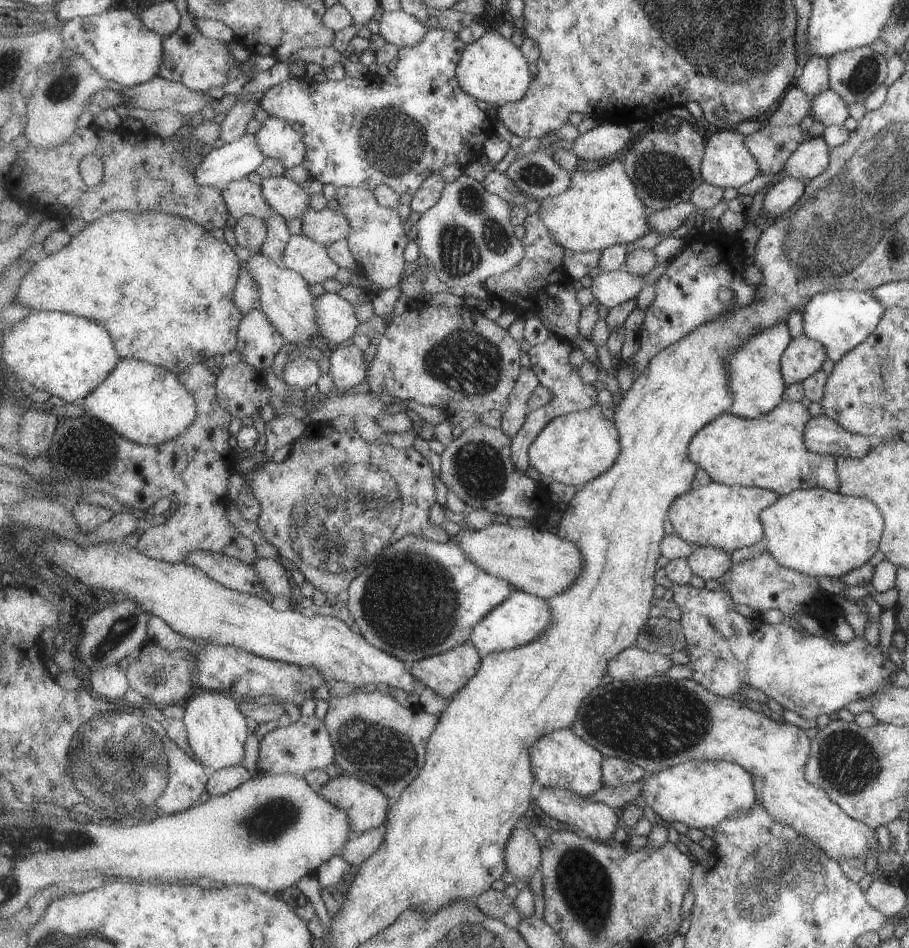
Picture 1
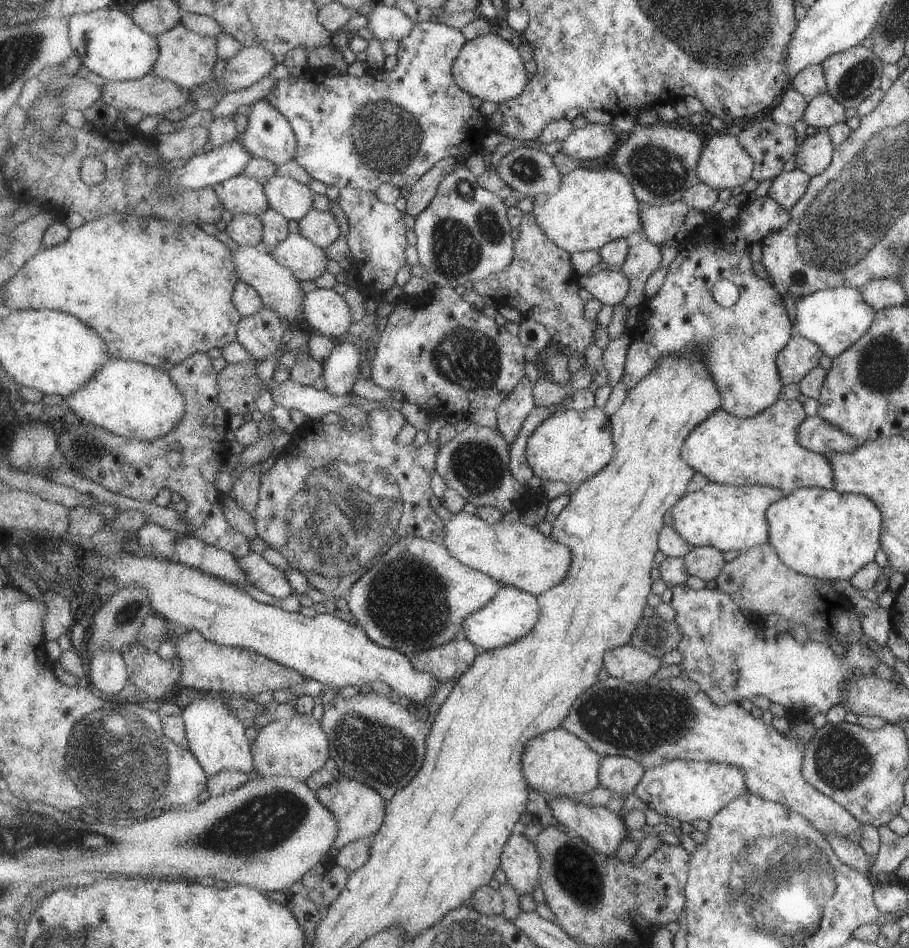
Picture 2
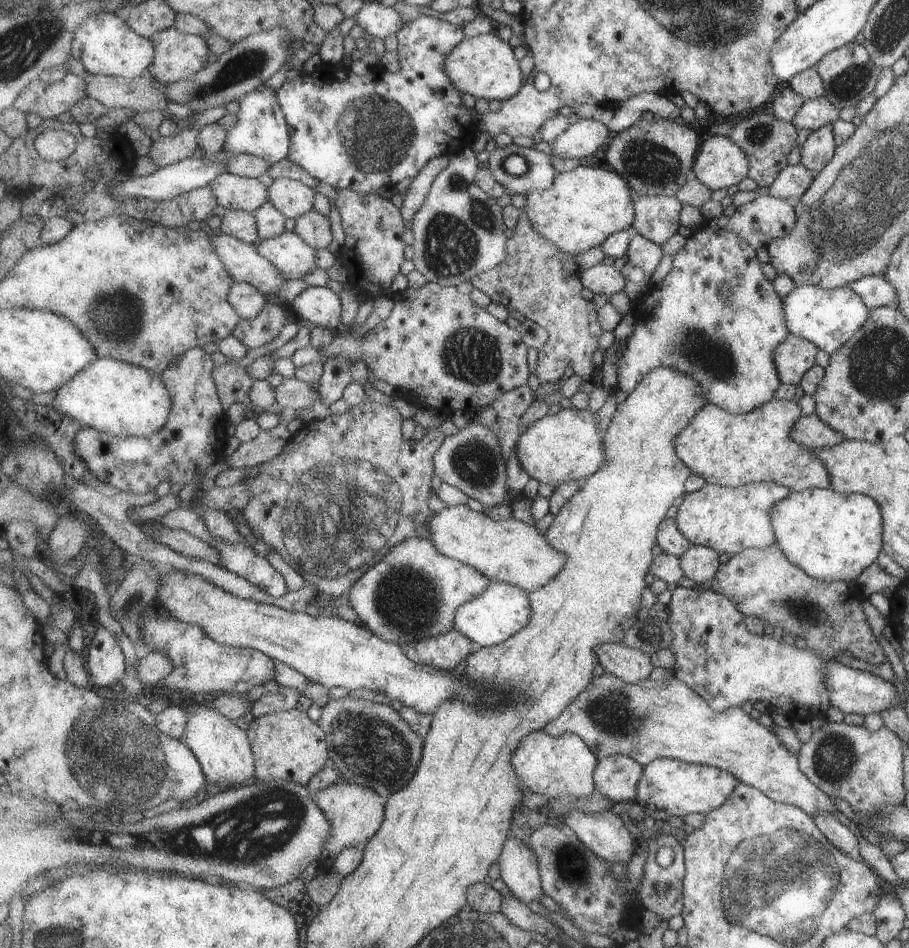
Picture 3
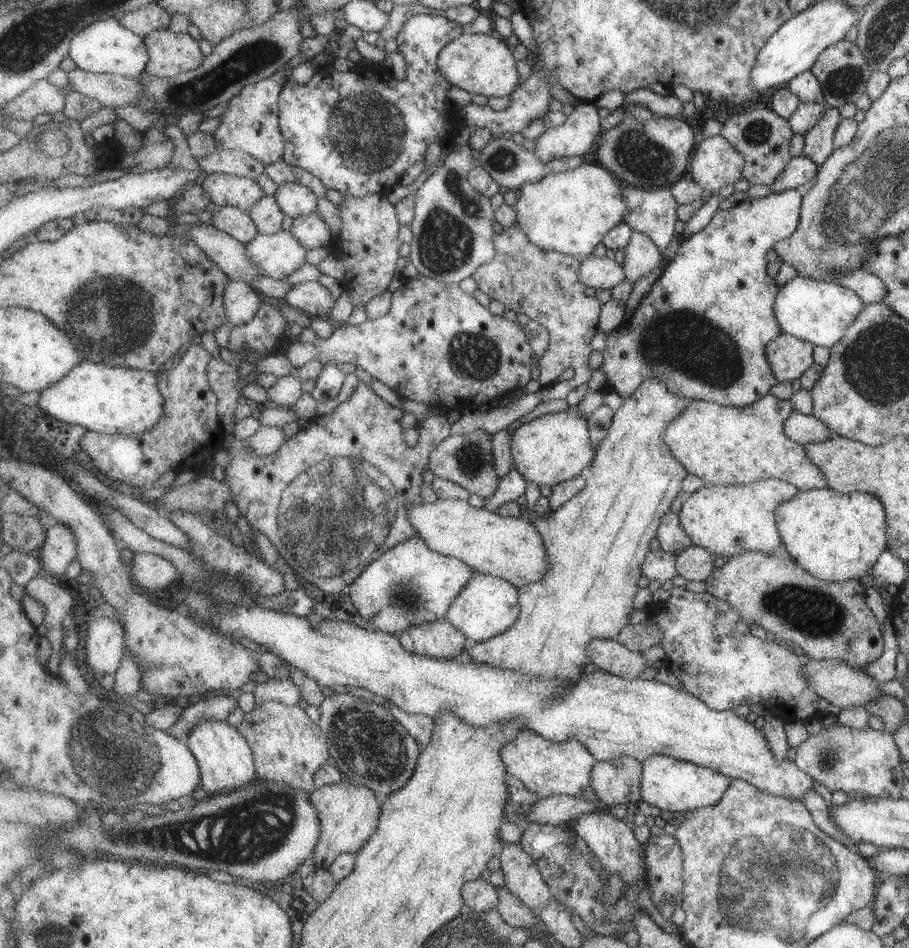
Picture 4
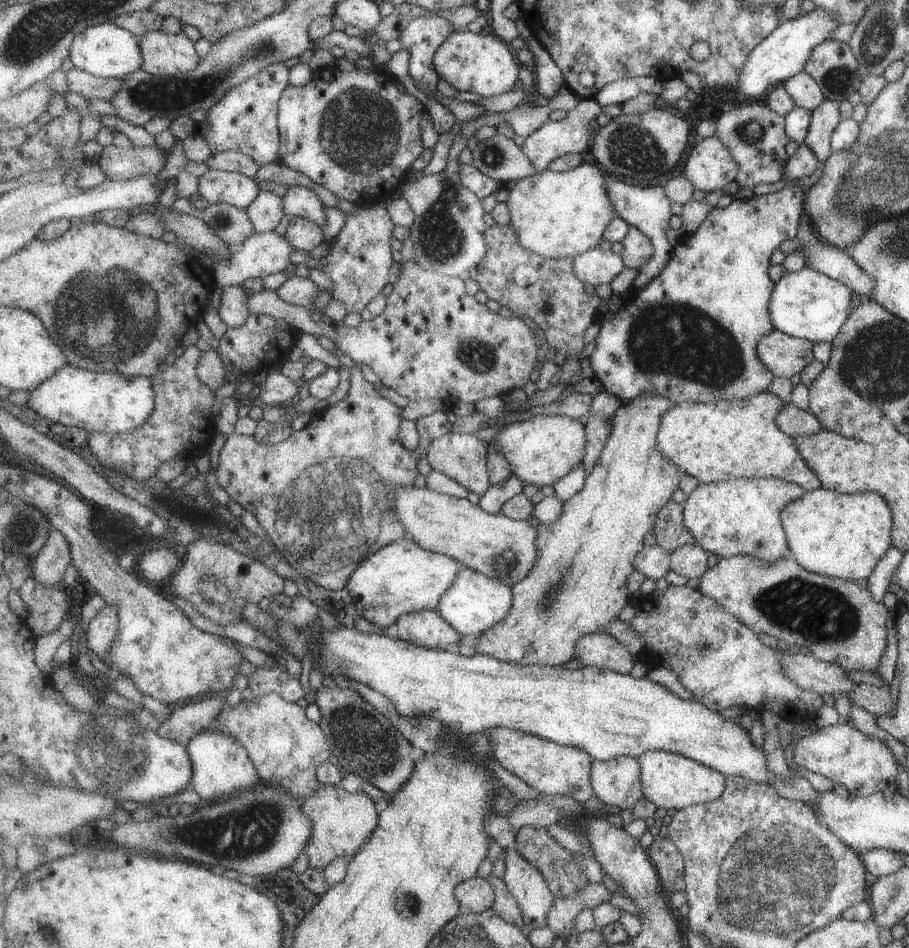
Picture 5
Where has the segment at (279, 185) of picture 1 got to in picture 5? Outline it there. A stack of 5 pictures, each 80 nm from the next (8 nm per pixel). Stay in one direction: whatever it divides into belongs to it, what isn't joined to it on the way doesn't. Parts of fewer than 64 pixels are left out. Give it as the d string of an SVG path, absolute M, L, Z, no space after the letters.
M301 186L288 187L282 199L287 215L292 218L303 217L327 228L326 206L313 189Z

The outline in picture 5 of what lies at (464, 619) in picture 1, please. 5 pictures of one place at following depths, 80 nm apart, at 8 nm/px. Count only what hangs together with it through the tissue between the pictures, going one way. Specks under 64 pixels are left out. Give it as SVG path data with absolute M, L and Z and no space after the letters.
M406 537L367 558L351 575L346 588L365 618L387 628L397 624L403 615L437 611L442 596L450 590L462 568L463 564L455 557L427 550L415 539Z

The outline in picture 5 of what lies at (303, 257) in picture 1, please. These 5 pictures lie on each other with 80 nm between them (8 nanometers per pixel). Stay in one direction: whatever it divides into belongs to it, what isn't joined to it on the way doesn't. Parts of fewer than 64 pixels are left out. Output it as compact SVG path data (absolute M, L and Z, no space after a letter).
M265 231L264 233L253 233L243 244L236 247L232 258L227 262L214 262L211 269L214 270L214 280L220 288L241 285L247 278L265 278L269 274L277 274L289 268L291 264L291 254L295 252L295 247L290 243L287 236L275 231Z

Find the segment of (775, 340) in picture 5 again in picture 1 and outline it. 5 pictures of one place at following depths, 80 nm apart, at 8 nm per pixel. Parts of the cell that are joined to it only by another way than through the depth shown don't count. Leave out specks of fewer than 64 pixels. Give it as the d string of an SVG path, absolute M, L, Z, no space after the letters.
M805 336L790 340L780 357L782 379L787 385L801 383L810 374L821 369L826 355L826 348L818 340Z

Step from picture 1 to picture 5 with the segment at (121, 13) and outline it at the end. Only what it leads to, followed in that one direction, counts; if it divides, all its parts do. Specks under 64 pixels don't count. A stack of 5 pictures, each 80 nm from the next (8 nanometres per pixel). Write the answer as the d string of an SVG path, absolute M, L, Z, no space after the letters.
M115 21L93 25L80 32L70 49L70 60L75 67L108 79L122 79L141 69L144 63L141 38L130 30L121 28Z

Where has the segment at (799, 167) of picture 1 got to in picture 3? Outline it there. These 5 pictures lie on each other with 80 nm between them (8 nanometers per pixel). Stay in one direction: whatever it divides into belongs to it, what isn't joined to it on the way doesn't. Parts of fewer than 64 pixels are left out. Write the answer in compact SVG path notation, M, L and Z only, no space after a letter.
M832 123L812 130L801 145L800 163L814 174L825 167L834 156L834 135Z

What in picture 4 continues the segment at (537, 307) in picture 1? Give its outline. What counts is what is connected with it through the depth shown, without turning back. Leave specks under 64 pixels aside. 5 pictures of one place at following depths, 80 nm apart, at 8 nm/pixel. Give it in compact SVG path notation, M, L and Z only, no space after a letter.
M519 222L511 228L499 228L499 234L494 241L498 250L495 260L479 267L472 278L476 281L478 288L491 299L498 300L506 309L512 310L517 315L525 314L530 318L529 320L540 322L550 332L549 346L545 354L536 361L539 370L537 379L541 388L552 386L567 368L573 368L579 372L581 376L579 384L592 380L594 370L591 370L591 364L589 364L593 354L591 340L600 331L600 312L603 302L597 296L589 297L585 294L586 284L583 284L579 276L583 258L541 248L528 237Z

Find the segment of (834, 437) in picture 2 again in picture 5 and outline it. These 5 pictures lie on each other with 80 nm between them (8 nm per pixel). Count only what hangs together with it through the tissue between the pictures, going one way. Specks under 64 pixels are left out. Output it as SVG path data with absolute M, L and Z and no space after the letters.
M787 401L784 402L779 416L776 416L776 424L791 438L815 435L823 430L821 422L814 413L809 410L801 410Z

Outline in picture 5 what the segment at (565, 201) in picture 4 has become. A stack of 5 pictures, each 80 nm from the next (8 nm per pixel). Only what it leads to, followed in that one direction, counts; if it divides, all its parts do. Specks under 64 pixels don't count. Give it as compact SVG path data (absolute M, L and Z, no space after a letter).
M581 163L568 171L545 170L514 184L507 199L512 224L517 230L520 243L530 251L546 257L576 257L597 248L604 240L606 228L617 216L616 206L610 199L606 175L595 164Z

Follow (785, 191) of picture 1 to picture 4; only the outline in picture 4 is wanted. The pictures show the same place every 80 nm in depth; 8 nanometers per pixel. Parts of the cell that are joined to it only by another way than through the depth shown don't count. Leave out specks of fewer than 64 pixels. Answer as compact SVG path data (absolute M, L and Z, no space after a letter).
M802 154L791 157L785 170L769 185L769 190L771 193L780 193L799 188L807 180L811 180L817 172L818 166L809 157Z

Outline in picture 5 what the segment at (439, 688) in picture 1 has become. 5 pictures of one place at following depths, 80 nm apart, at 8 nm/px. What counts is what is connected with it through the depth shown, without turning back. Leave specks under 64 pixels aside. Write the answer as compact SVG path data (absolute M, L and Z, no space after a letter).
M437 611L403 615L396 624L398 638L428 649L455 649L463 635Z

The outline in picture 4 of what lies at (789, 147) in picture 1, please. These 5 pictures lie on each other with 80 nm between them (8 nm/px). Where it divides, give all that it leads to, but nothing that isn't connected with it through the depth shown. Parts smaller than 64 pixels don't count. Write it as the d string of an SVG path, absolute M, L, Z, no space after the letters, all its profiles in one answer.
M753 108L745 112L737 112L723 123L721 134L734 144L745 157L746 167L743 171L745 178L751 186L754 184L770 185L786 168L789 160L789 140L791 140L792 128L789 120L779 118L770 108Z

